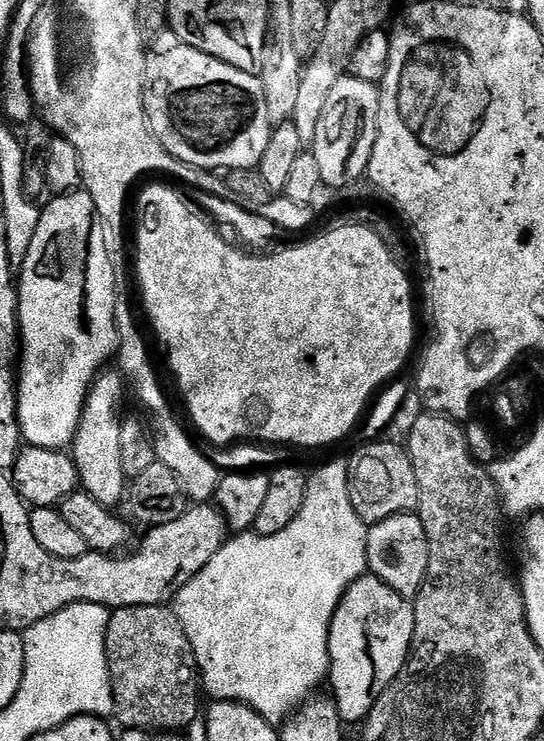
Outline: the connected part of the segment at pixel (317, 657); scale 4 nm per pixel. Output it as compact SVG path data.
M332 460L329 464L324 464L308 478L308 489L306 490L306 502L302 510L298 510L298 518L286 526L286 530L281 530L279 534L269 536L257 536L255 531L249 530L233 535L221 548L206 566L176 596L174 601L174 611L178 622L182 622L182 630L186 630L186 638L190 638L192 649L196 655L196 666L200 669L200 679L205 693L212 695L213 701L232 700L235 704L245 704L254 709L262 718L266 718L271 724L283 725L284 721L317 691L320 683L327 681L330 676L332 663L330 662L330 650L328 649L328 639L330 638L330 626L336 613L336 608L340 605L340 599L344 596L344 591L365 575L369 571L368 555L366 554L366 542L368 541L369 525L358 518L354 506L350 502L350 486L348 485L348 460Z

